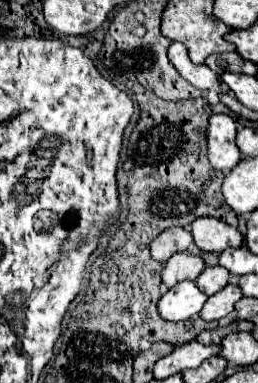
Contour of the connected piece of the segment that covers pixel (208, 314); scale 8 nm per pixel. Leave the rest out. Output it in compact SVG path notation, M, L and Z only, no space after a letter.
M226 285L224 289L220 289L218 293L210 295L208 301L204 303L204 309L200 311L200 317L204 321L216 321L216 319L222 319L226 317L232 309L234 309L234 303L242 299L242 293L240 293L240 287L238 285Z

